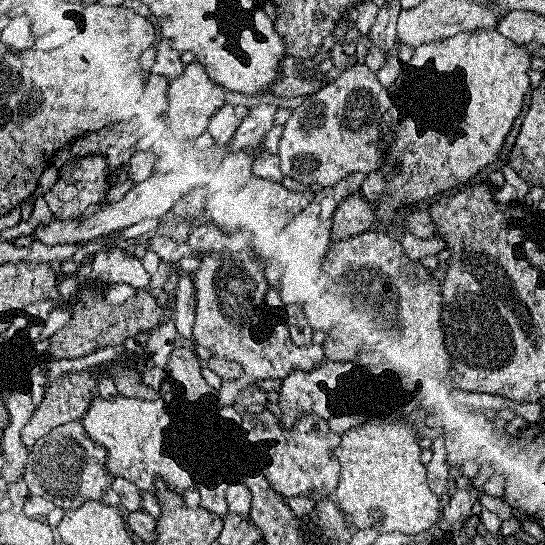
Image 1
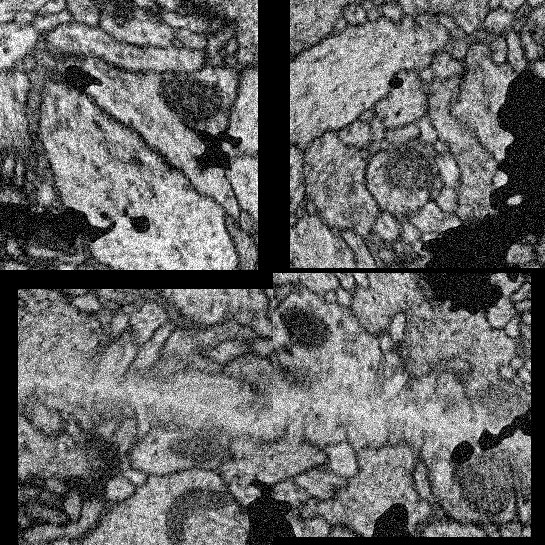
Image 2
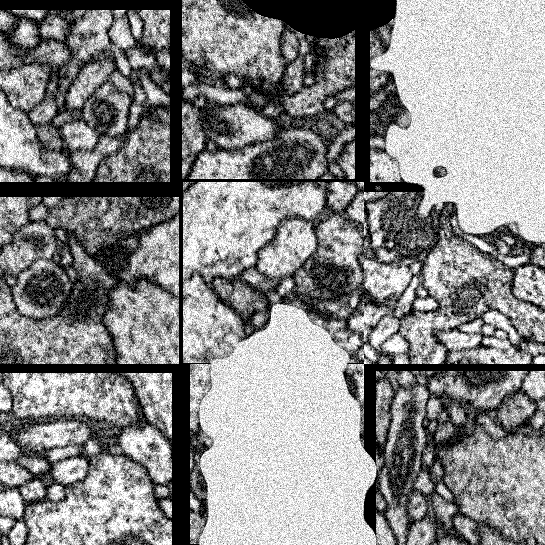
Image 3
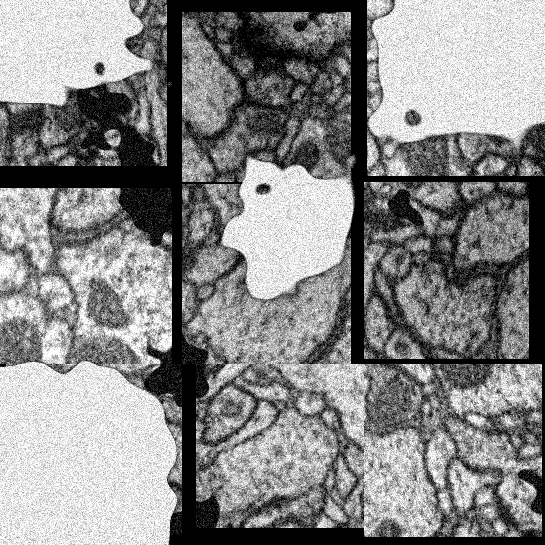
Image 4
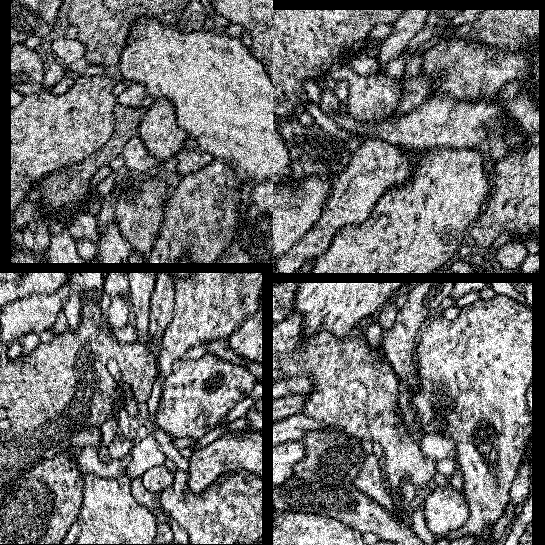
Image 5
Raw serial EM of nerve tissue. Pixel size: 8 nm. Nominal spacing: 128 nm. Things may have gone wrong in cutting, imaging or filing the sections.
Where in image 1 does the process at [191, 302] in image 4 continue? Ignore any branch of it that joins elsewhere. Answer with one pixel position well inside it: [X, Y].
[384, 32]

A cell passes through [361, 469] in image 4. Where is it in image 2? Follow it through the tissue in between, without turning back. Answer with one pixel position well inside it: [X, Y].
[442, 66]

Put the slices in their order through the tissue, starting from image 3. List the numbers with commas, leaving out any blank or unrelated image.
3, 2, 5, 1, 4

